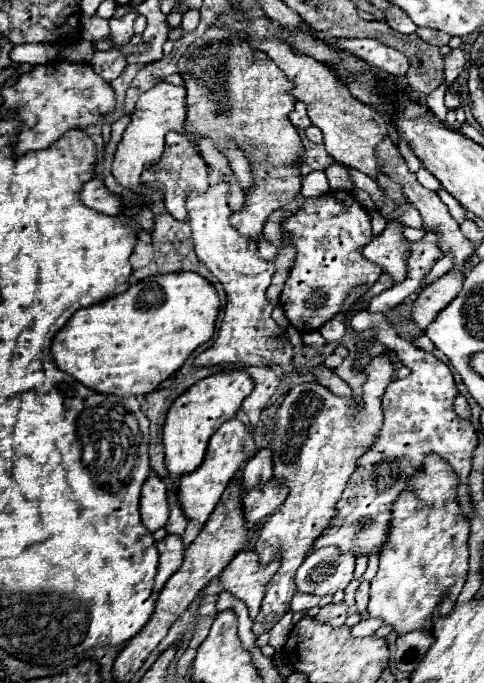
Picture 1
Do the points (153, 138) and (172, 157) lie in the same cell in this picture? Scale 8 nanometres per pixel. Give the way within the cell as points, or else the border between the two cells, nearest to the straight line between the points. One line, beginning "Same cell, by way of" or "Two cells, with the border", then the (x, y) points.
Two cells, with the border (142, 184), (142, 173), (148, 167), (156, 164), (163, 155), (166, 135), (168, 133), (184, 133)

